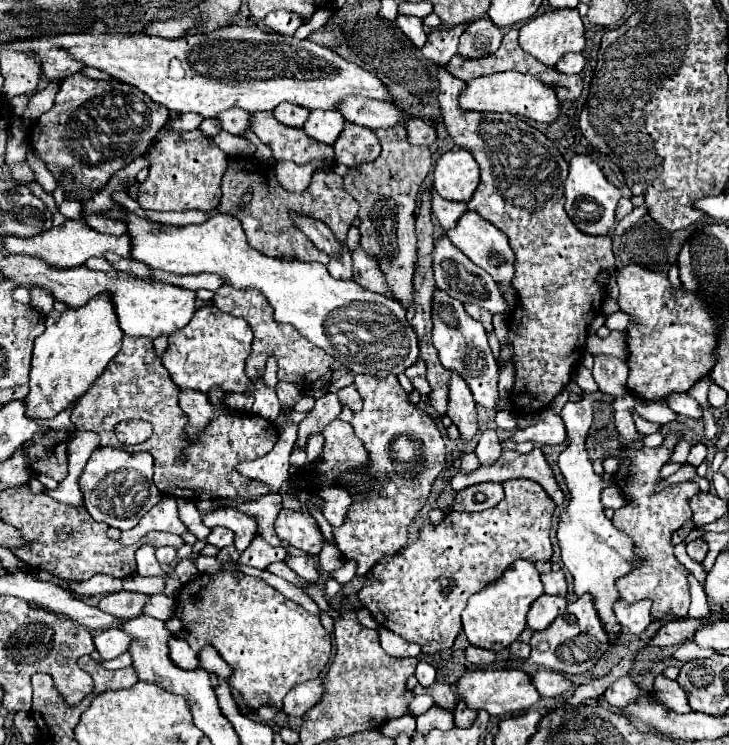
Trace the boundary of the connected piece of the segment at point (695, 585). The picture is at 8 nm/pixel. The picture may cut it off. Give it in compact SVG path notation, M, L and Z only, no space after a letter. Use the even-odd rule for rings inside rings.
M689 573L687 578L690 585L691 597L688 616L691 618L705 618L706 616L709 616L710 609L702 585L696 580L692 573Z

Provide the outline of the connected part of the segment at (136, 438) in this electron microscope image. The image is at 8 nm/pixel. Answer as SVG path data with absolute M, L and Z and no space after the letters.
M124 420L116 426L114 432L116 432L116 438L124 446L132 446L132 444L140 444L150 438L152 424L144 422L144 420Z

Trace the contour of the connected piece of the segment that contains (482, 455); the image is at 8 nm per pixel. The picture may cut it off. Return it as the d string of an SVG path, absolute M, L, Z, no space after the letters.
M486 430L480 436L480 442L478 442L474 454L478 456L478 460L480 460L482 466L490 466L490 464L494 464L500 458L502 448L500 448L500 440L498 440L498 436L496 436L494 430Z

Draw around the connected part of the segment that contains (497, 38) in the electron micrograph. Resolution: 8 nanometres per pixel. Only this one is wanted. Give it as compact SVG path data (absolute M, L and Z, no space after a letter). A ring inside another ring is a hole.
M480 18L468 24L460 36L458 54L464 58L482 58L498 50L502 42L502 32L490 18Z

